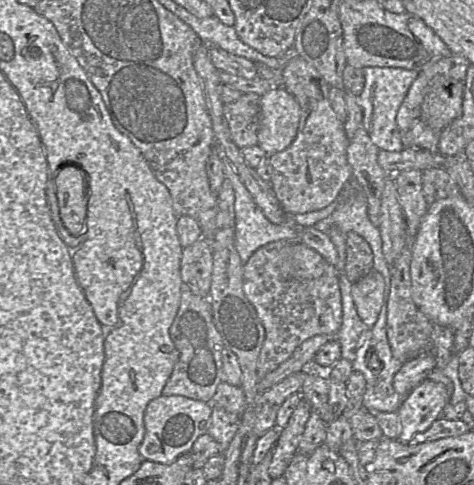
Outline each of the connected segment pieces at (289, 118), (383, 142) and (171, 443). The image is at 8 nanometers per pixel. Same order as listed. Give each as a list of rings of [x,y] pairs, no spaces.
[[[274,87],[259,100],[257,144],[272,155],[287,148],[299,125],[299,105],[285,87]]]
[[[369,66],[363,69],[365,85],[362,92],[356,96],[356,102],[362,110],[362,127],[379,149],[399,152],[404,146],[396,123],[397,112],[420,72],[394,67]]]
[[[161,395],[151,400],[144,412],[145,434],[139,446],[144,460],[171,464],[181,455],[190,453],[195,440],[207,433],[212,412],[211,402],[187,398],[181,395]]]

